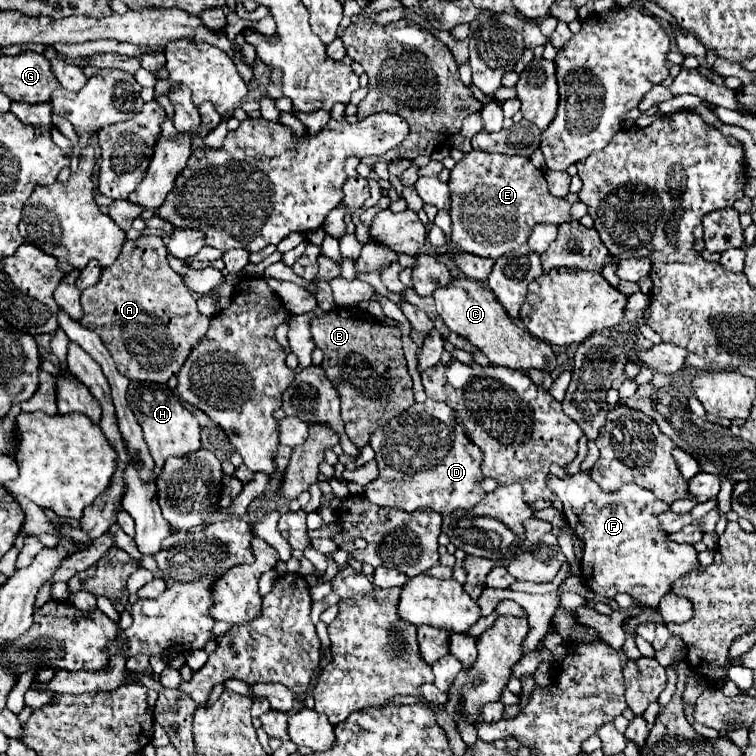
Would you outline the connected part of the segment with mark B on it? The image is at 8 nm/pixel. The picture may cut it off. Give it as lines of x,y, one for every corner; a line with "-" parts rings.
335,308
315,318
311,332
317,348
325,352
321,366
341,396
345,434
357,448
363,448
375,430
415,402
399,328
383,326
359,308

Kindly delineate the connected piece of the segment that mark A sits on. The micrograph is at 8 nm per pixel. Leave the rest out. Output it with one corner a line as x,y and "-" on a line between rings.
143,236
139,240
127,240
119,258
101,270
101,280
95,286
89,286
81,292
85,328
93,328
111,352
117,370
135,382
157,382
165,384
171,376
177,376
179,368
185,364
191,350
205,338
211,324
209,316
203,316
197,310
197,302
183,284
183,278
173,272
167,264
167,248
163,238

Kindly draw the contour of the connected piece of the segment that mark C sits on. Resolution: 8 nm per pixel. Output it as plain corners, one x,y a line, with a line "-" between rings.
469,278
453,280
449,288
437,288
433,298
437,304
437,314
447,324
447,328
467,338
489,358
491,364
515,368
521,372
527,372
531,368
553,372
557,368
557,358
553,354
551,344
547,344
545,340
537,342
537,338
533,338
525,328
511,320
505,308
501,308
497,298
493,296
493,292
481,286
481,282

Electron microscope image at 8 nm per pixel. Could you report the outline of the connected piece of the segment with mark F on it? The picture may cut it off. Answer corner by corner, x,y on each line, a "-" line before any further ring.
577,472
561,484
551,484
549,476
547,484
563,502
567,524
583,542
581,576
595,594
613,598
615,594
625,592
641,604
657,608
659,600
669,592
677,578
701,568
697,550
691,544
675,544
661,530
657,514
665,512
669,506
657,500
649,490
625,484
619,492
607,494
587,472

